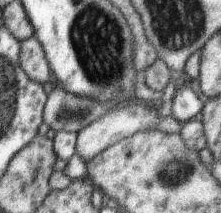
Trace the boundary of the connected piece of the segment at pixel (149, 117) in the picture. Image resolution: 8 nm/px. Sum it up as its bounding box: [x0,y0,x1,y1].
[75,100,182,161]

